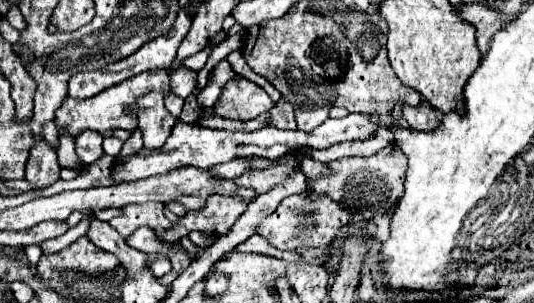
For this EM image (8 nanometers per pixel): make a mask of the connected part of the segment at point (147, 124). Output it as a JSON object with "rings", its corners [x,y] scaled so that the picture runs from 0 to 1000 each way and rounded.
{"rings":[[[281,300],[255,330],[258,422],[270,449],[270,488],[300,488],[333,403],[333,389],[311,363],[303,330],[307,310],[294,300]]]}

